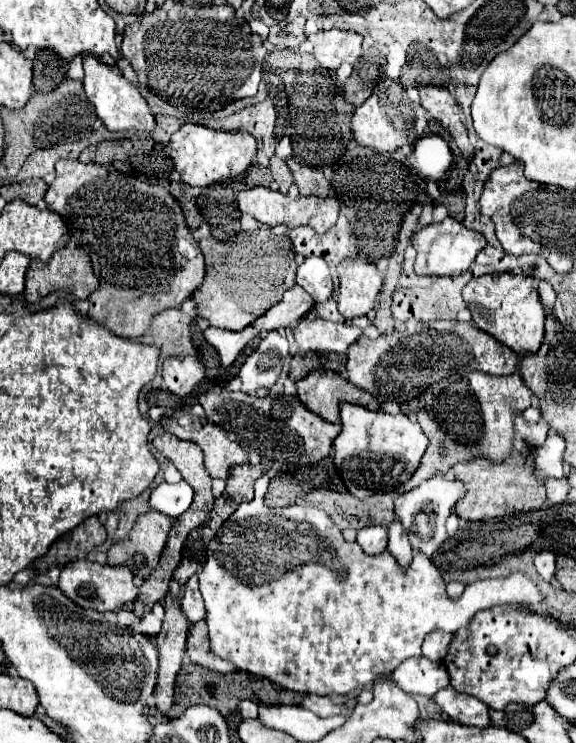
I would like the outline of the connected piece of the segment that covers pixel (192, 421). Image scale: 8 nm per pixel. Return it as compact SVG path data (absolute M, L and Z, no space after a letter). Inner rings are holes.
M179 411L161 423L165 431L179 439L197 443L205 453L205 467L213 479L227 479L229 469L237 463L247 463L247 453L235 441L229 441L221 427L215 427L207 417L197 417L191 411Z

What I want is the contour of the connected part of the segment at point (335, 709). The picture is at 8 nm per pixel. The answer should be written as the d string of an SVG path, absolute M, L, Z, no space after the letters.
M305 695L301 701L301 707L313 711L319 717L329 717L329 715L337 715L337 713L347 715L345 705L337 705L329 697L319 697L319 695Z

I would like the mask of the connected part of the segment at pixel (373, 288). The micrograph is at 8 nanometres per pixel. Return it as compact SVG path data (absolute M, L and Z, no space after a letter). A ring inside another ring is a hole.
M345 259L337 265L339 271L339 313L345 319L355 319L367 315L375 307L375 299L379 295L379 289L383 285L383 273L375 267L375 263L365 259Z

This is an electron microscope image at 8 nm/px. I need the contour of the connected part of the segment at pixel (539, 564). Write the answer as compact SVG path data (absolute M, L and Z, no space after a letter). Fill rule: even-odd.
M539 551L535 555L535 567L539 571L539 575L549 581L555 573L555 553L553 551Z

